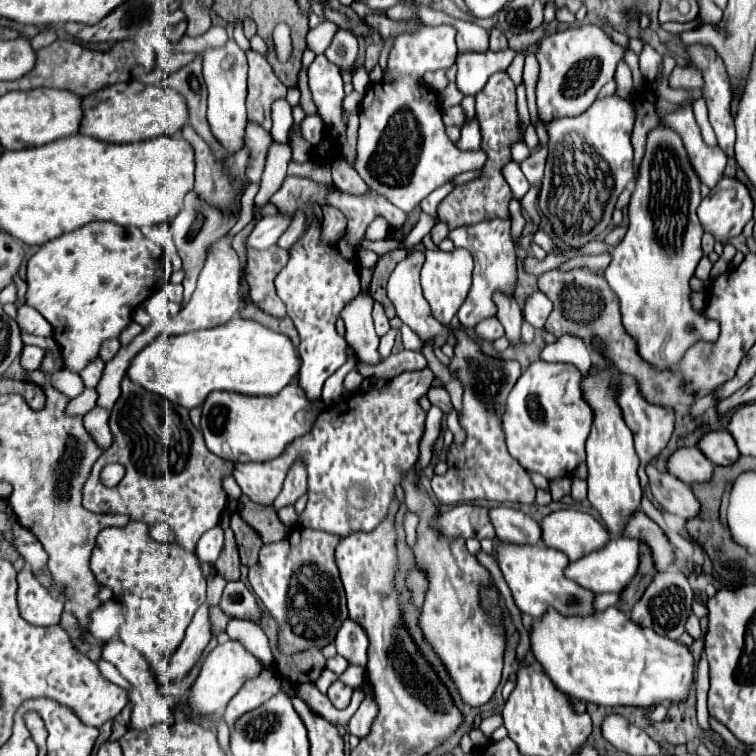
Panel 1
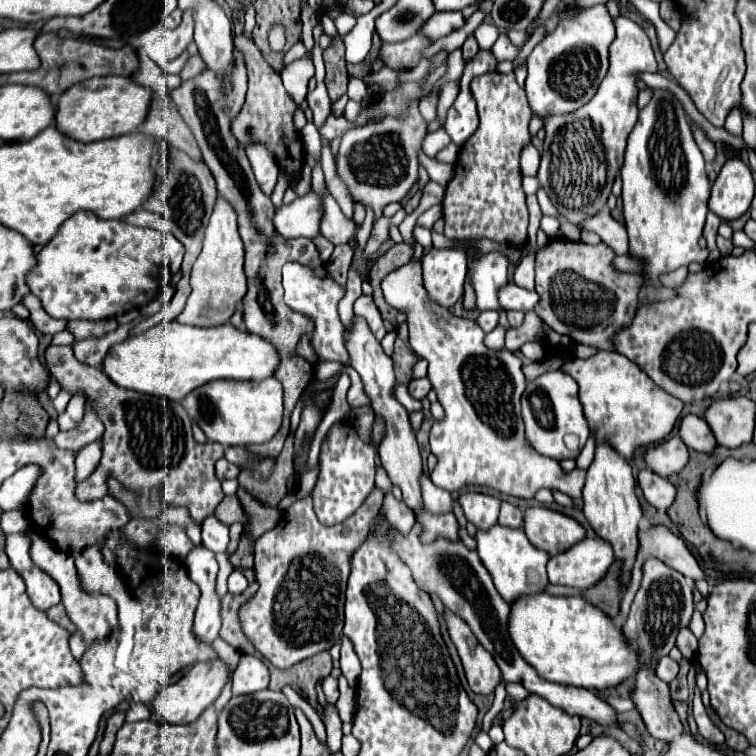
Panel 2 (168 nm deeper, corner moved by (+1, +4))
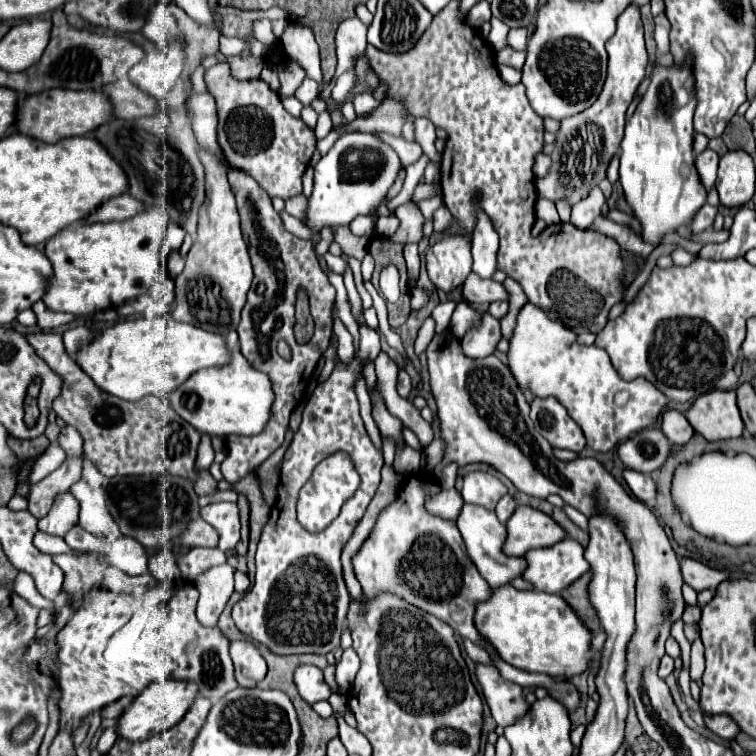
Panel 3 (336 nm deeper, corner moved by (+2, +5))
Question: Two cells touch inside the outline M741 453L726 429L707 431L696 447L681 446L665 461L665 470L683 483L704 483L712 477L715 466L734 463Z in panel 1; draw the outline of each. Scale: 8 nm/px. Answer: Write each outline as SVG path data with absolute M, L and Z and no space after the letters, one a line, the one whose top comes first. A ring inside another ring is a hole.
M727 429L704 432L697 442L697 448L711 463L714 463L714 466L730 465L741 455Z
M697 446L678 447L678 449L671 452L671 455L665 461L666 472L686 484L706 482L712 477L714 467L714 463L711 463Z

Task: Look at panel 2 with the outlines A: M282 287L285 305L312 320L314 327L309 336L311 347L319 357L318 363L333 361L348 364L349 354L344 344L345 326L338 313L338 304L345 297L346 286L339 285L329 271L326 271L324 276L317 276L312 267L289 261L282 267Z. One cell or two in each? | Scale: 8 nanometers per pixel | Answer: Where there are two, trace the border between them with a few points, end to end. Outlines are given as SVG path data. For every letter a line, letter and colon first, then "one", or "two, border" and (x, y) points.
A: one

